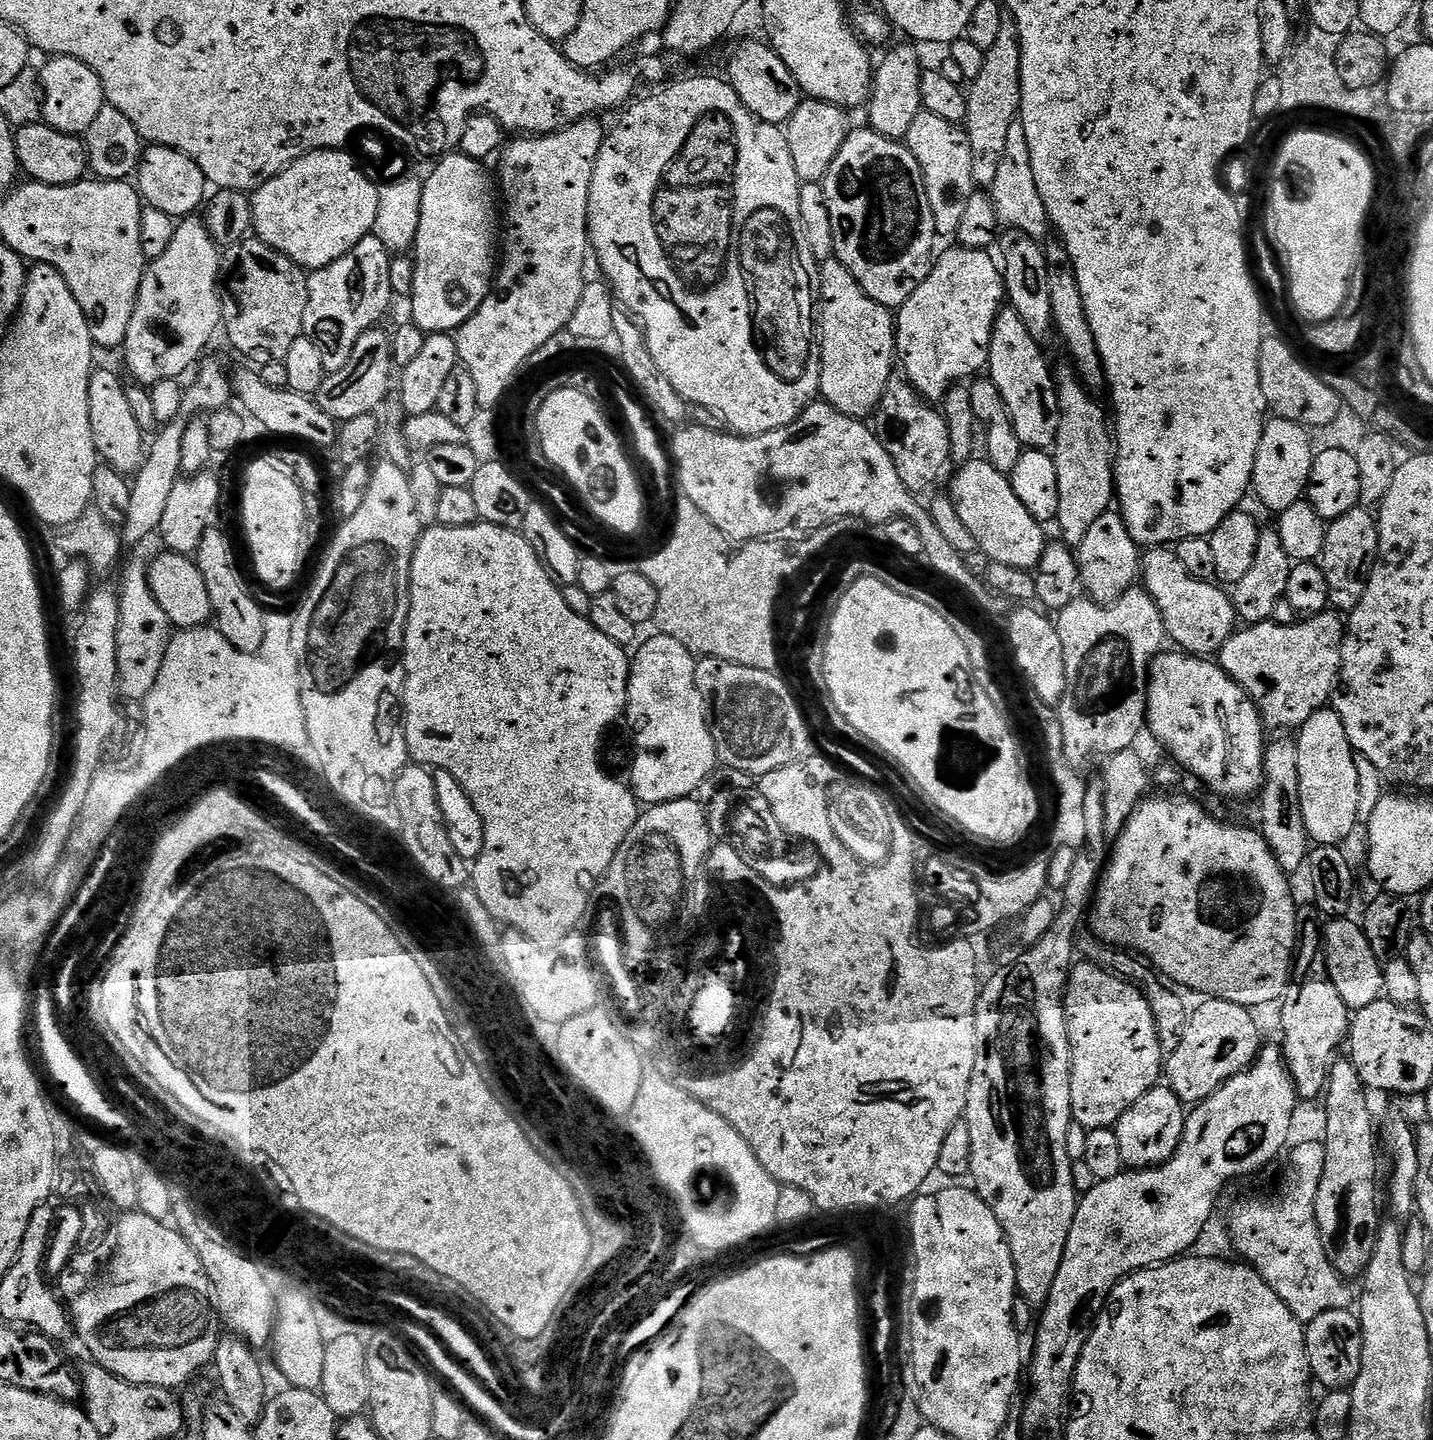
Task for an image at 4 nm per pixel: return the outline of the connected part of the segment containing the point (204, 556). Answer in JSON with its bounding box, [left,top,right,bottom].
[194,526,266,652]

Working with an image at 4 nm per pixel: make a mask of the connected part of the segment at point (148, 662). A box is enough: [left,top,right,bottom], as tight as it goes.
[118,563,169,702]

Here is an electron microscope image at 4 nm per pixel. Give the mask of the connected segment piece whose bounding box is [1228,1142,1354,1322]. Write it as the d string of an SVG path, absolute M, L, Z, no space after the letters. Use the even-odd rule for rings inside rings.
M1318 1142L1303 1143L1287 1153L1288 1169L1284 1172L1284 1181L1273 1196L1252 1196L1249 1200L1240 1200L1232 1208L1232 1217L1228 1220L1228 1228L1232 1231L1232 1244L1240 1251L1239 1259L1254 1269L1258 1275L1290 1306L1290 1314L1294 1314L1301 1322L1318 1318L1318 1314L1326 1314L1326 1310L1351 1309L1354 1304L1354 1288L1349 1281L1334 1270L1334 1266L1326 1258L1324 1243L1318 1230L1318 1222L1314 1214L1314 1202L1318 1194L1318 1182L1322 1182L1322 1170L1326 1166L1326 1150Z

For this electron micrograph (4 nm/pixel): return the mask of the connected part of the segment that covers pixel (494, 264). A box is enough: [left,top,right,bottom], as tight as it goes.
[410,150,498,334]

